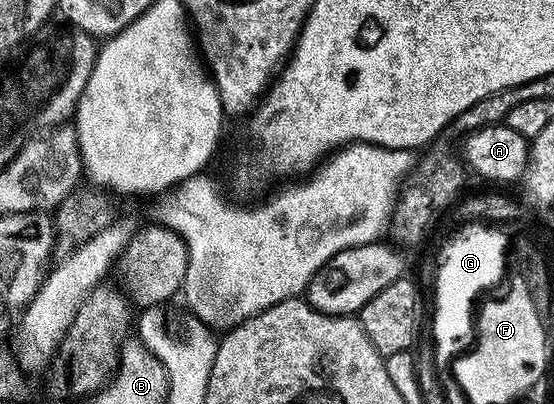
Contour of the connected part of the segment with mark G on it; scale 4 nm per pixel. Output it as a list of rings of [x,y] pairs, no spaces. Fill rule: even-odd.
[[[474,223],[464,226],[445,247],[443,259],[440,258],[436,268],[433,294],[435,301],[433,303],[433,352],[436,370],[442,371],[443,368],[450,366],[450,363],[456,358],[460,349],[466,348],[471,341],[472,333],[475,329],[475,304],[473,301],[477,295],[497,284],[505,269],[505,259],[507,257],[507,245],[509,237],[504,232],[504,228],[497,225],[484,223]]]

